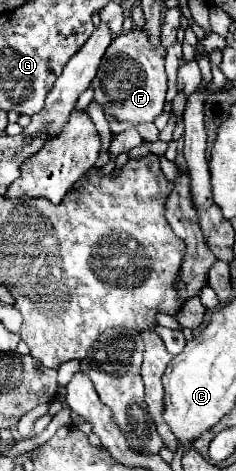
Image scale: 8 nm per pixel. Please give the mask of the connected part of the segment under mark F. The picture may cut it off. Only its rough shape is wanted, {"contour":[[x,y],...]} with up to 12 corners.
{"contour":[[142,30],[116,36],[92,90],[106,116],[154,122],[164,52]]}

